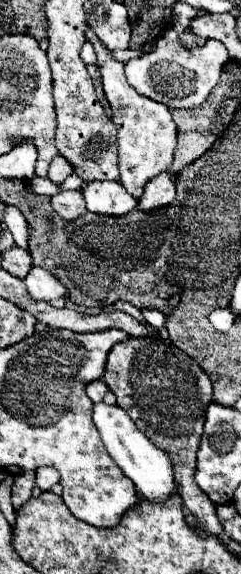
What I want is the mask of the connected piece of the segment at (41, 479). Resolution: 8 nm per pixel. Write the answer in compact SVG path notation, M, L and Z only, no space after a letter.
M37 469L37 485L43 491L49 491L55 483L59 483L59 473L41 473L41 469Z

